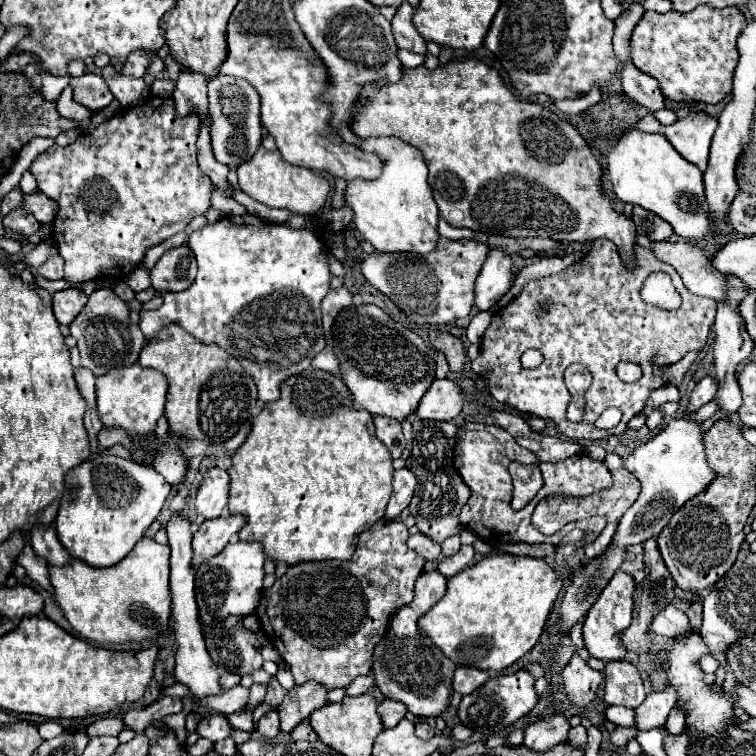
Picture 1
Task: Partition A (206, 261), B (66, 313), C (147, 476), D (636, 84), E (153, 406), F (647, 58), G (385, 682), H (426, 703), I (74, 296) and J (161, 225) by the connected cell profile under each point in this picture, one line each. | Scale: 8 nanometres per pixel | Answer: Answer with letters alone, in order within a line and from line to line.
A
B I
C
D
E
F
G H
J

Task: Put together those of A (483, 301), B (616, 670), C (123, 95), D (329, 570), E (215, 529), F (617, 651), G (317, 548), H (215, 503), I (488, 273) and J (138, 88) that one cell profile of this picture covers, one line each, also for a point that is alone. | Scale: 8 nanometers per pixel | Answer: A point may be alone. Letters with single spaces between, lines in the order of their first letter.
A I
B
C J
D
E
F
G
H

